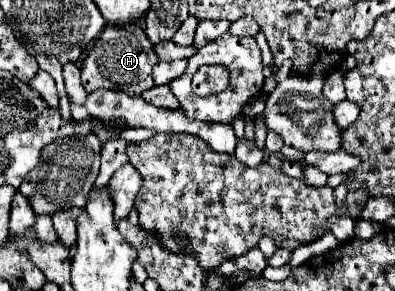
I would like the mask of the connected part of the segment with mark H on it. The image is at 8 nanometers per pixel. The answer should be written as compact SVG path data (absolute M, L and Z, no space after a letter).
M106 27L82 63L84 89L88 93L96 89L116 89L126 95L140 95L142 91L154 87L152 67L156 61L158 59L144 33L144 27Z

